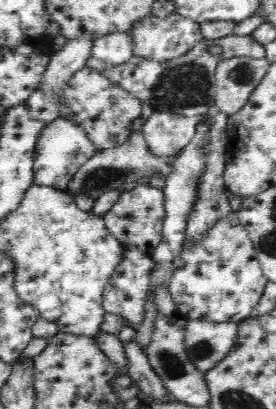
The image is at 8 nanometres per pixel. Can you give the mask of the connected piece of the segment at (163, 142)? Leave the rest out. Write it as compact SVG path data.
M157 110L146 119L142 133L151 153L156 157L177 155L195 136L202 115L187 117L172 112Z

